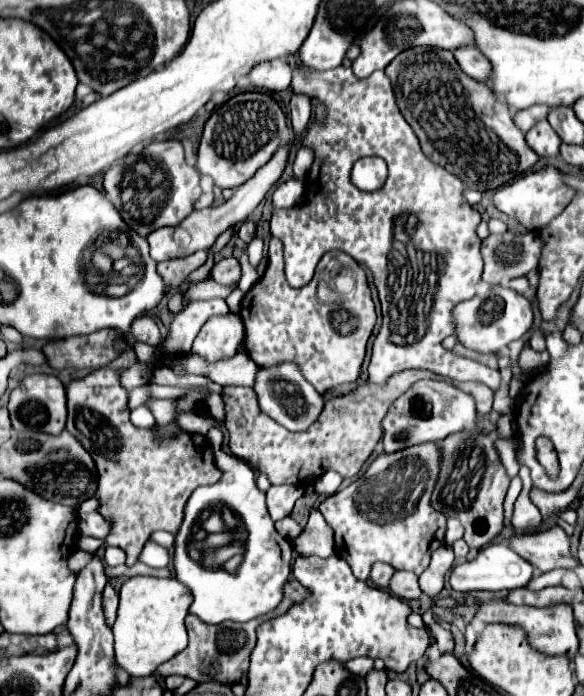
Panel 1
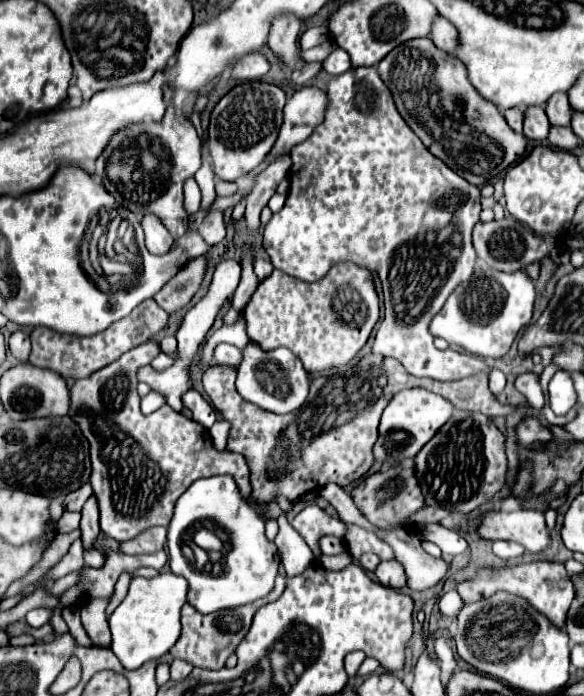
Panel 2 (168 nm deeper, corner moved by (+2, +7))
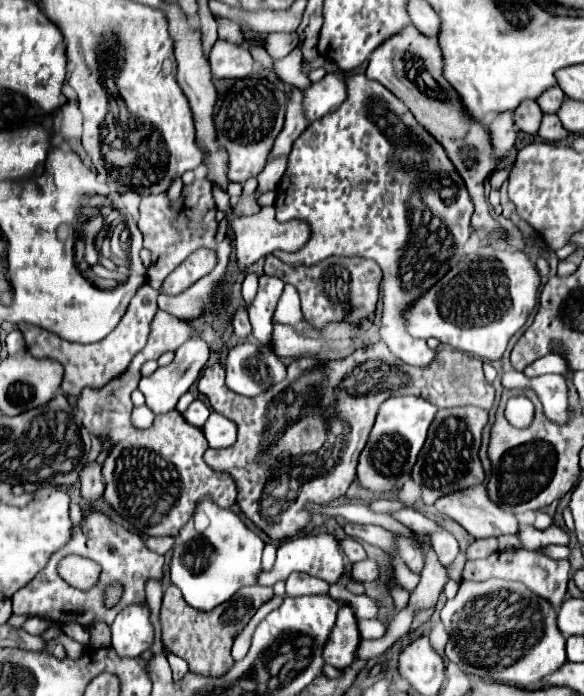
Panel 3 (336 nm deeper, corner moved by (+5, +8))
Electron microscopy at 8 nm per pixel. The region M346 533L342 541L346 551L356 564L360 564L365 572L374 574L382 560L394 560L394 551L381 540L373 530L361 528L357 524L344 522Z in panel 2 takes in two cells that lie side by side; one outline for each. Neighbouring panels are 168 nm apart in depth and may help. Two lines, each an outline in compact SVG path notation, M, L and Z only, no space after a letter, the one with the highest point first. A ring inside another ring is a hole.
M344 522L346 533L342 541L346 545L346 551L353 557L354 563L358 564L364 553L375 553L381 560L394 560L394 551L381 540L373 530L361 528L357 524Z
M364 553L361 555L358 564L362 566L365 572L374 574L375 569L381 564L381 559L375 553Z

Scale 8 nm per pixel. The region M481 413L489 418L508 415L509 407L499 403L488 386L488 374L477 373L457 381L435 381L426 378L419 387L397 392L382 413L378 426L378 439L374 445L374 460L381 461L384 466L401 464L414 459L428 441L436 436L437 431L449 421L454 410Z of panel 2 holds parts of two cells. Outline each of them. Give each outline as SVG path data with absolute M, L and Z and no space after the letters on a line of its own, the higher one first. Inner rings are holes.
M477 373L457 381L435 381L426 378L424 388L440 394L453 403L456 410L481 413L489 418L508 415L509 407L499 403L488 386L488 374Z
M413 384L410 388L397 392L382 413L378 439L373 449L374 460L381 461L384 466L391 466L414 459L425 444L428 444L437 431L449 421L454 410L449 399L424 388L422 384L419 384L419 387Z

